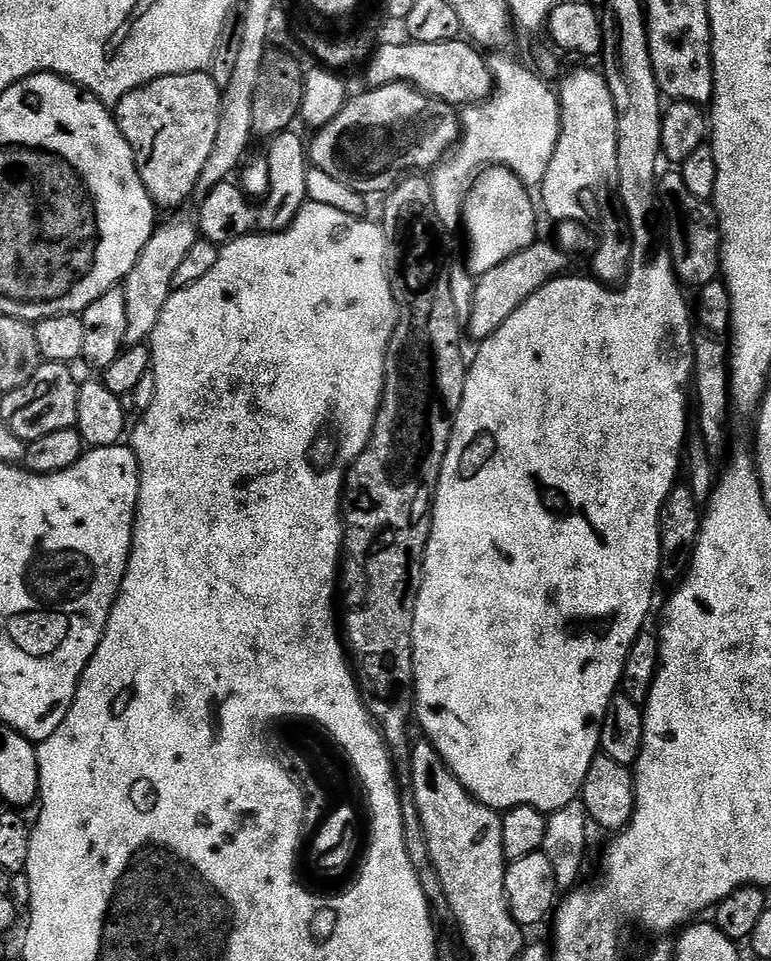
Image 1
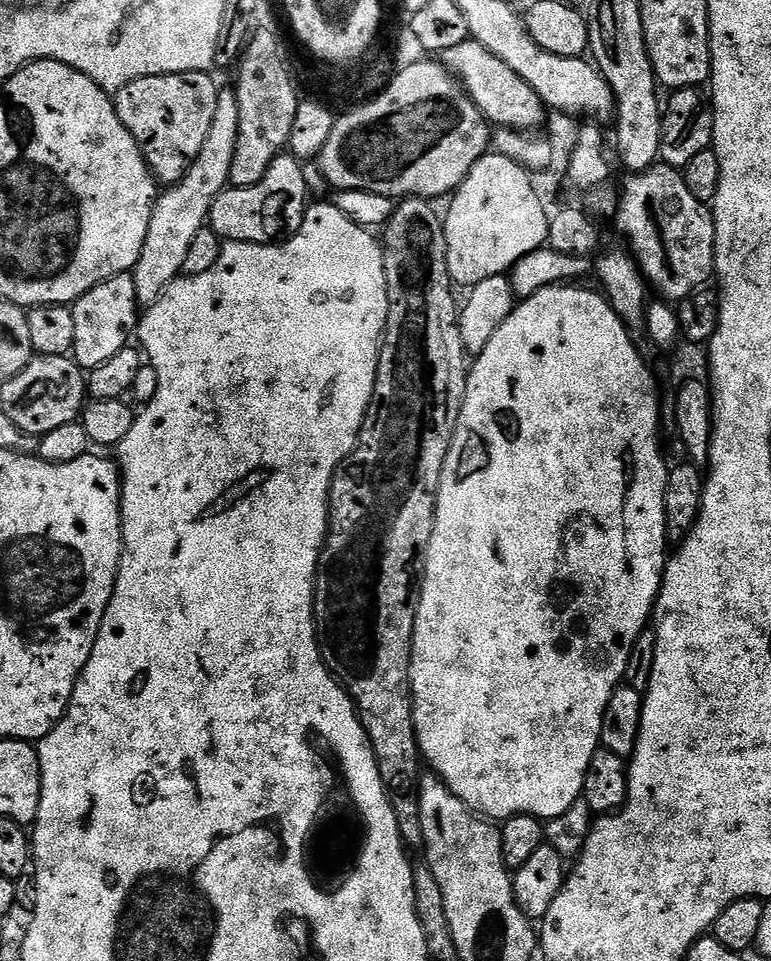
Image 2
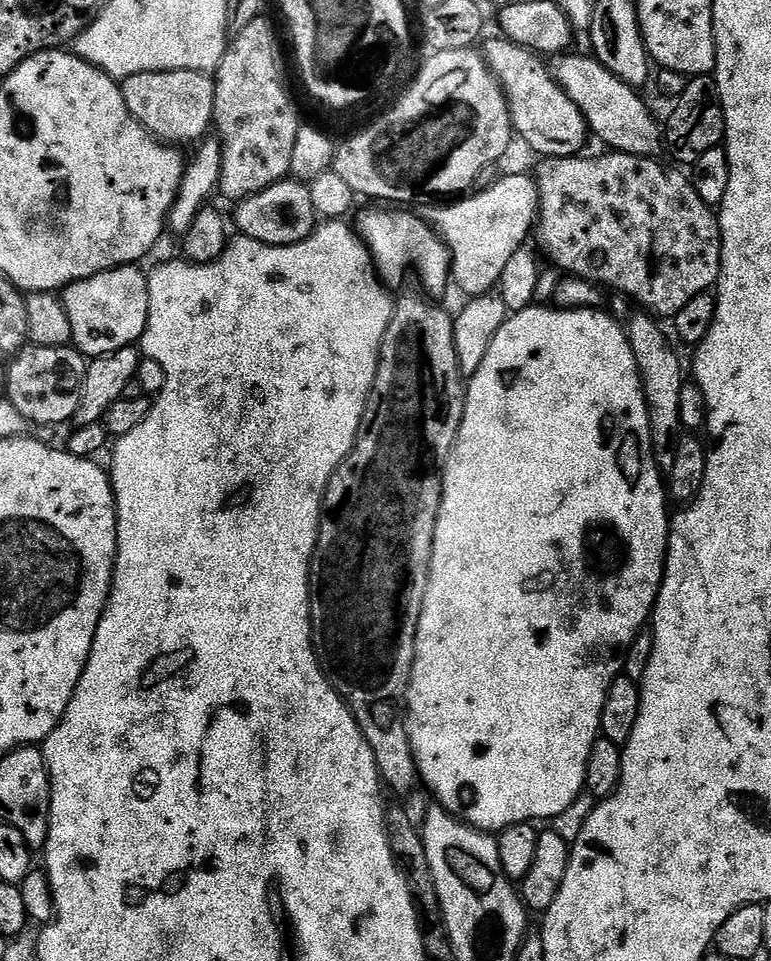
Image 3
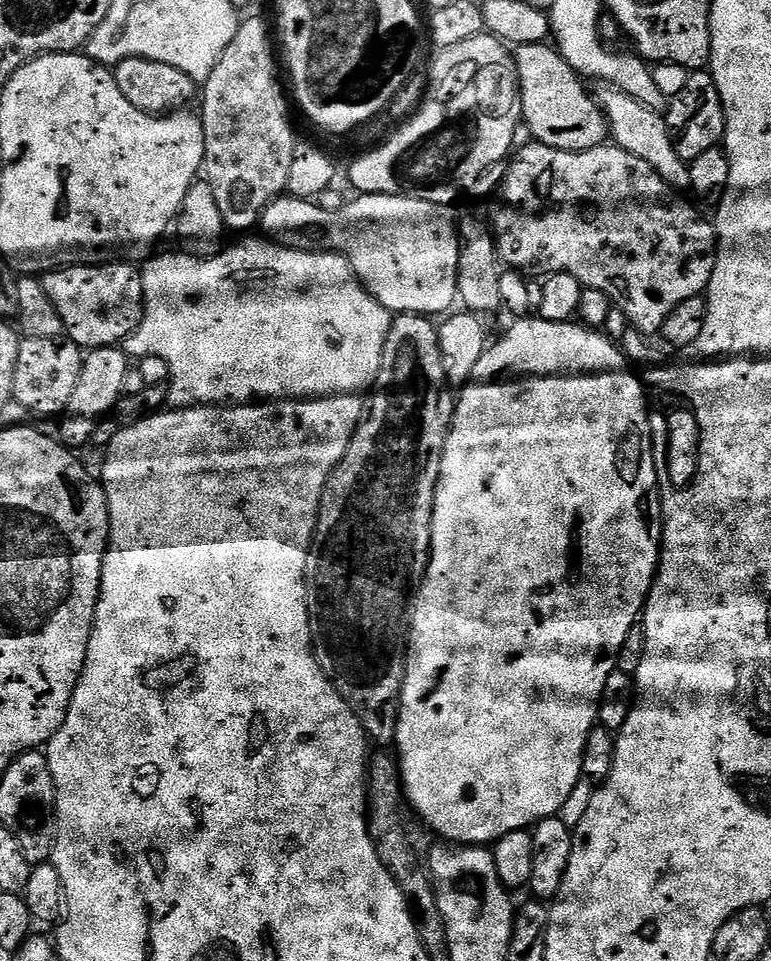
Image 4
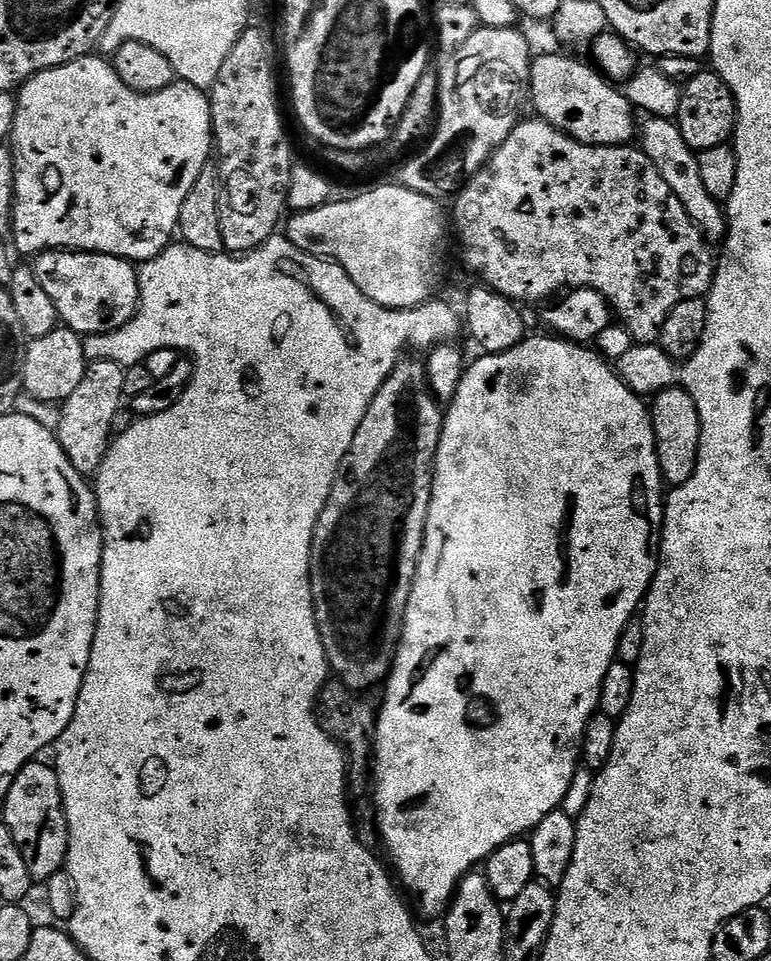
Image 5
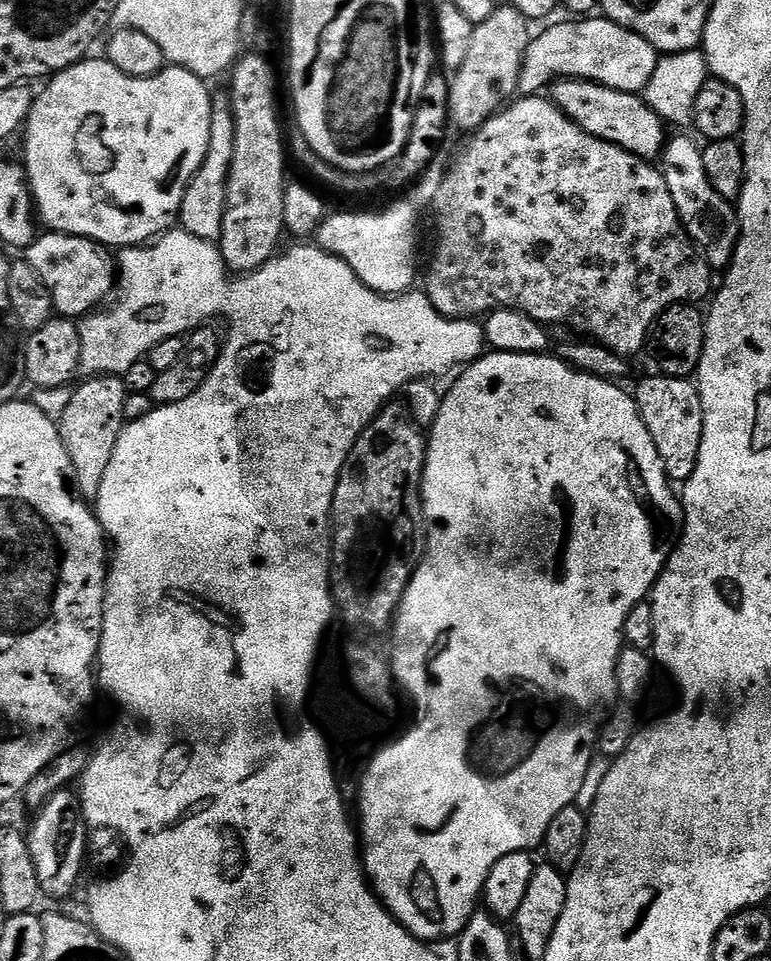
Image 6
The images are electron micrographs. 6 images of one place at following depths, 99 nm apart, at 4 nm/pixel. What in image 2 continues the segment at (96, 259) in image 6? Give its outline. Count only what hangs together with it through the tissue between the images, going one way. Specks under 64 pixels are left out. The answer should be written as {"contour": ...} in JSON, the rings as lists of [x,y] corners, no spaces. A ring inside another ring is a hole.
{"contour":[[[131,274],[111,276],[106,282],[86,290],[82,298],[71,305],[74,314],[74,359],[81,368],[91,370],[102,366],[102,362],[114,358],[118,350],[129,347],[128,340],[137,335],[142,315],[142,306],[136,297],[134,278]]]}

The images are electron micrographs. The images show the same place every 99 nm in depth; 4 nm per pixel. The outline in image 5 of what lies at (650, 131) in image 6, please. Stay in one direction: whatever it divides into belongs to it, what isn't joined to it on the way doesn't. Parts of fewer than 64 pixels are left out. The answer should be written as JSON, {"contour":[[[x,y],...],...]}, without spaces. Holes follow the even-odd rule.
{"contour":[[[537,55],[532,61],[530,85],[535,115],[579,144],[593,144],[596,148],[631,145],[638,136],[637,109],[612,80],[588,64],[572,56]]]}

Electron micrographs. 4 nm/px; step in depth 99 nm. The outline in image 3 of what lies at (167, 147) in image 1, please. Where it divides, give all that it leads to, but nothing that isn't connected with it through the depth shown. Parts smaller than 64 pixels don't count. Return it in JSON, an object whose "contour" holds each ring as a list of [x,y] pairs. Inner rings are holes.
{"contour":[[[170,70],[134,74],[120,84],[120,89],[130,114],[146,131],[169,146],[185,146],[203,141],[213,127],[215,85],[209,73]]]}

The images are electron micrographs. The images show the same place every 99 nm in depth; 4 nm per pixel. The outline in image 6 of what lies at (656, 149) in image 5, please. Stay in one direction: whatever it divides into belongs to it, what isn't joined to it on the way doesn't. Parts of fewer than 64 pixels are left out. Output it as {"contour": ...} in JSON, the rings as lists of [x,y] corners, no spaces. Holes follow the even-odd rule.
{"contour":[[[676,134],[667,141],[662,153],[662,171],[666,178],[666,186],[670,186],[670,198],[674,198],[674,206],[680,215],[682,226],[693,244],[700,249],[704,263],[713,270],[727,269],[734,258],[736,244],[740,240],[740,222],[735,207],[710,186],[710,178],[706,178],[706,166],[702,162],[702,148],[695,144],[688,134]]]}

